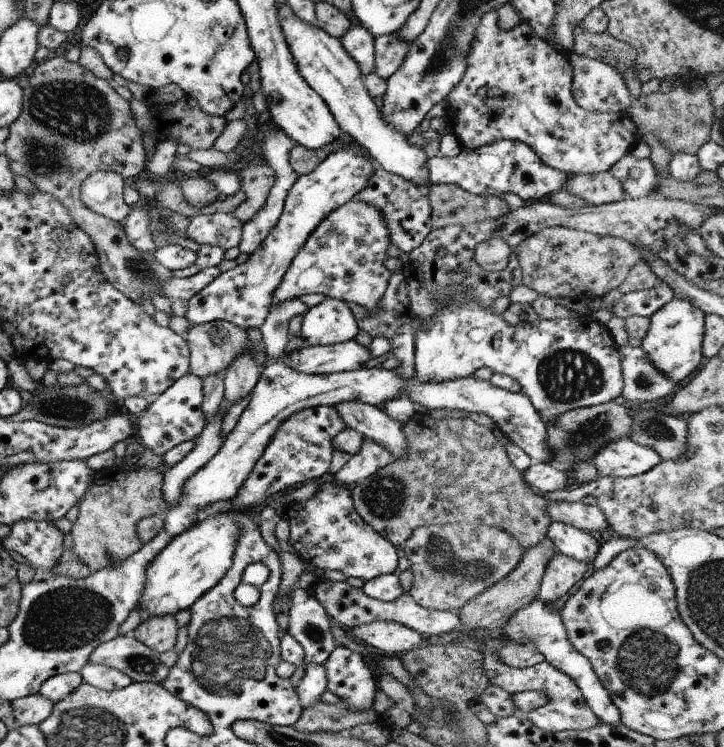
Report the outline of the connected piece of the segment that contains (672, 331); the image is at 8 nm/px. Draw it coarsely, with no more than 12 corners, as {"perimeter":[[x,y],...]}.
{"perimeter":[[673,297],[641,347],[678,387],[703,363],[704,312]]}

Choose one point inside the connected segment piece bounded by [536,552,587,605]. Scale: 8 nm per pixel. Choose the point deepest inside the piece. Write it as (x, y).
(561, 573)

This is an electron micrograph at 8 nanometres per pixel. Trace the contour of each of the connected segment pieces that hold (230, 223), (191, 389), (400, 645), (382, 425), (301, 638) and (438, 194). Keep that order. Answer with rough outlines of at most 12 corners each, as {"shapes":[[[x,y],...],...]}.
{"shapes":[[[231,212],[193,216],[183,232],[199,246],[239,246]],[[185,373],[150,399],[135,439],[157,456],[205,424],[202,380]],[[393,621],[352,628],[355,639],[400,656],[421,635]],[[359,400],[333,408],[346,427],[407,456],[403,425]],[[293,589],[286,632],[304,665],[335,647],[329,616],[311,592]],[[430,183],[433,229],[495,220],[498,195]]]}

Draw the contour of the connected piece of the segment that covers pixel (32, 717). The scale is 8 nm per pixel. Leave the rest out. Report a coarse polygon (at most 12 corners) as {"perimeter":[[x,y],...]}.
{"perimeter":[[41,694],[10,702],[19,726],[38,724],[53,703]]}

